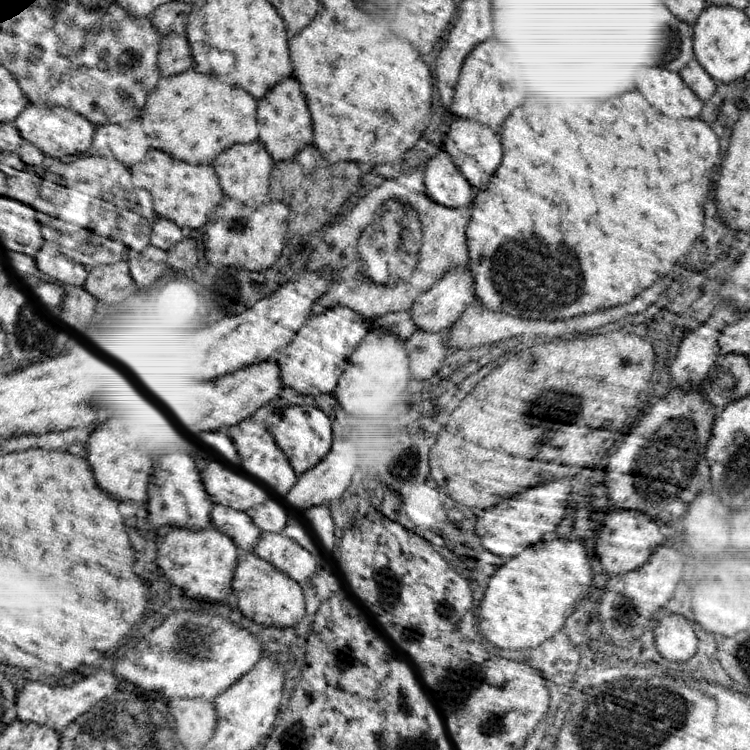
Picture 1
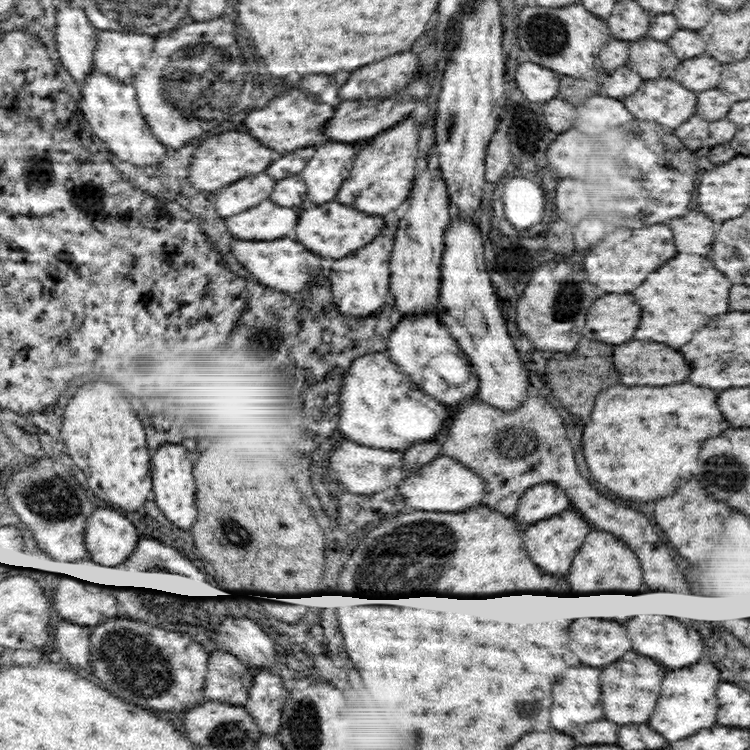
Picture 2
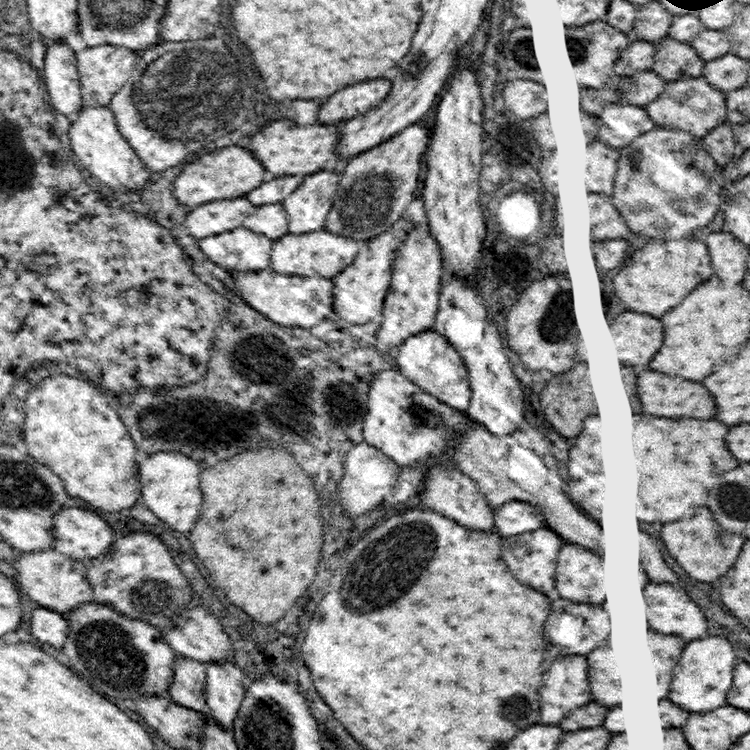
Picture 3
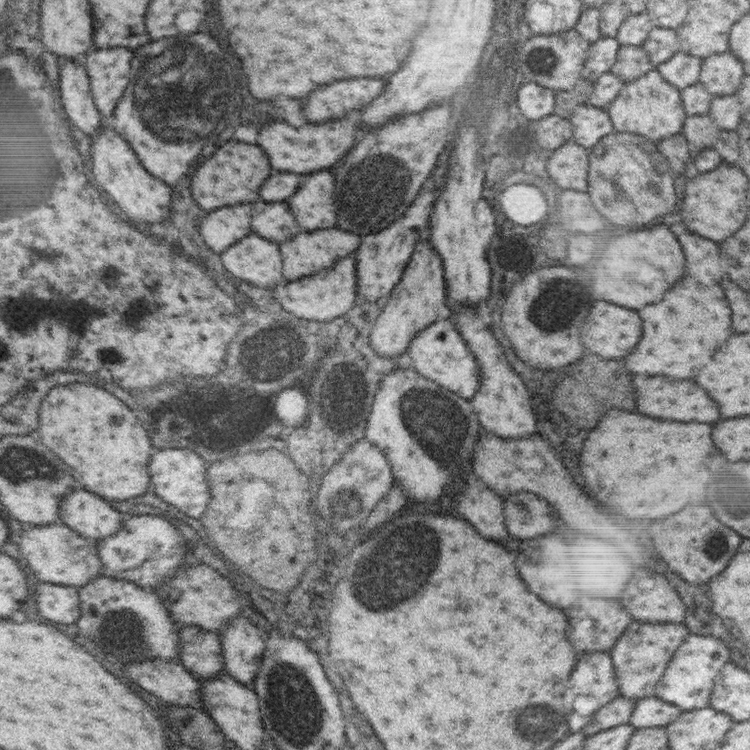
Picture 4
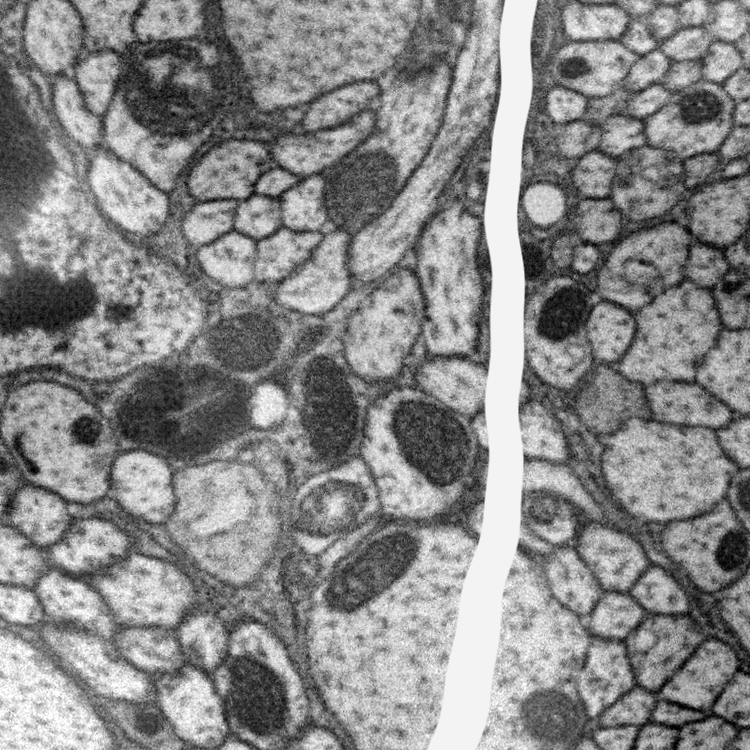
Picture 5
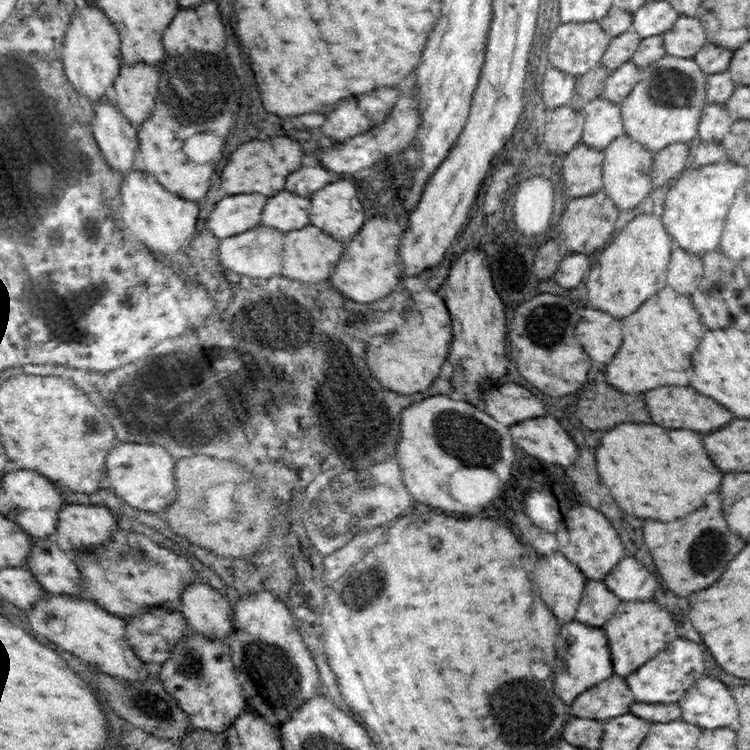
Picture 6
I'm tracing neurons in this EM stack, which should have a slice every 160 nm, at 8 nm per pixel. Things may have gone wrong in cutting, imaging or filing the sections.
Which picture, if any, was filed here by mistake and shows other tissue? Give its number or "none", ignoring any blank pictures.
none

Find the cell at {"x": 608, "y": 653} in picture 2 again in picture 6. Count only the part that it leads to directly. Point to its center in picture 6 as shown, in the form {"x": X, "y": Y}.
{"x": 598, "y": 605}

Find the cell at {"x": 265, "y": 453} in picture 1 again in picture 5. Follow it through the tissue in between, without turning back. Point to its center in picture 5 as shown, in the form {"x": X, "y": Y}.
{"x": 276, "y": 258}

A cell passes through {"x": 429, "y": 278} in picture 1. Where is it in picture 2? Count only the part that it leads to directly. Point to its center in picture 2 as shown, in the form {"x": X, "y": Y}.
{"x": 519, "y": 448}

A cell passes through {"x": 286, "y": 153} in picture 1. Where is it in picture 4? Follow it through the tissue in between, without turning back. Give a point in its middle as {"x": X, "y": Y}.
{"x": 683, "y": 401}

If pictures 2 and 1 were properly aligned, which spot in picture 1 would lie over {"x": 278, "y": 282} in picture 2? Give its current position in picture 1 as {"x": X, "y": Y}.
{"x": 328, "y": 515}

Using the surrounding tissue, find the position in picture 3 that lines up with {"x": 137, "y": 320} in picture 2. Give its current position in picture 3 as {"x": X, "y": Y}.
{"x": 110, "y": 316}

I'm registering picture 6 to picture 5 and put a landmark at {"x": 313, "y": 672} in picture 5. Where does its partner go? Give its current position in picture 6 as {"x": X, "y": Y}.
{"x": 337, "y": 663}

